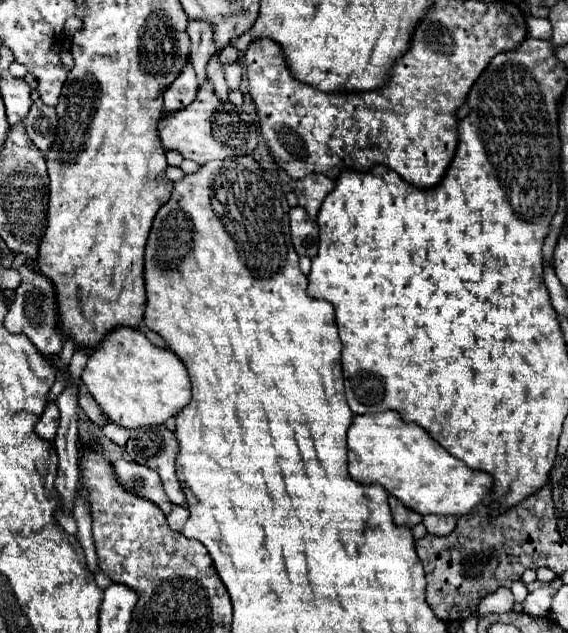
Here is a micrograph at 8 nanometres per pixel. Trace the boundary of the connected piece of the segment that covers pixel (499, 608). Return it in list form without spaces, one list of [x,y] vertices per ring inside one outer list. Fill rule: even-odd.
[[[507,587],[497,589],[493,595],[487,595],[481,605],[479,605],[479,615],[487,615],[487,613],[507,613],[511,611],[515,605],[513,593]]]

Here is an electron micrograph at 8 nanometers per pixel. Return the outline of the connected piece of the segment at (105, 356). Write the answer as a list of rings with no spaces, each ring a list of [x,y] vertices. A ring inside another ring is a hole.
[[[119,327],[107,335],[91,353],[81,379],[109,423],[123,429],[163,425],[191,401],[191,383],[185,365],[169,349],[157,349],[141,331],[129,327]]]

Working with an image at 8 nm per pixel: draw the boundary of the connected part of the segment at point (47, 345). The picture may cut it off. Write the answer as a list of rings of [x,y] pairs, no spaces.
[[[29,259],[23,267],[17,269],[21,273],[21,283],[15,289],[15,297],[9,303],[9,311],[5,317],[5,329],[9,333],[23,333],[31,339],[31,343],[43,353],[43,355],[55,355],[61,353],[63,347],[63,335],[57,329],[57,305],[55,305],[55,289],[53,283],[33,271],[33,261]]]

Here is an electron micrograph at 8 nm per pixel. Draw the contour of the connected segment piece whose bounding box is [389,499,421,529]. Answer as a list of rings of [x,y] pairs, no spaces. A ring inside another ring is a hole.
[[[389,499],[389,505],[391,505],[393,521],[395,521],[397,525],[403,525],[403,527],[413,529],[415,525],[419,525],[419,523],[421,523],[421,515],[413,513],[413,511],[411,511],[411,509],[407,509],[407,507],[401,507],[401,503],[399,503],[399,501]]]

